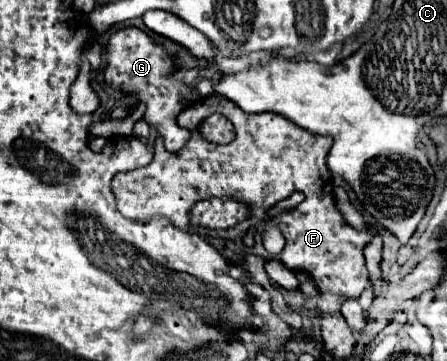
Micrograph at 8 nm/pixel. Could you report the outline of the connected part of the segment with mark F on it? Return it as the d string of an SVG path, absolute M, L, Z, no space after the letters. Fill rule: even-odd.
M212 95L212 97L206 97L206 99L198 99L194 105L188 105L178 115L176 121L178 121L178 125L184 125L192 133L190 141L180 151L168 153L162 147L160 139L158 139L156 145L154 145L154 159L152 159L150 165L114 175L114 179L112 179L112 191L114 191L116 203L118 203L118 209L122 211L122 215L128 217L128 219L138 219L138 221L150 219L154 215L172 219L176 213L188 213L190 207L196 201L204 201L204 199L210 199L210 197L220 197L222 193L244 193L244 201L250 205L252 217L246 219L244 223L238 223L236 227L232 227L228 231L218 231L218 237L224 237L224 239L242 239L242 235L248 233L250 227L254 227L256 229L254 239L258 243L258 253L264 257L264 261L276 259L276 261L284 263L290 271L294 271L294 273L306 273L308 277L312 277L312 281L316 283L316 287L320 291L320 299L318 299L318 305L316 305L318 315L322 319L328 319L328 317L340 319L342 317L342 313L340 313L342 303L346 299L360 297L362 291L368 287L370 279L368 279L368 271L366 271L366 265L364 265L362 249L376 235L376 231L374 229L370 229L370 231L358 231L358 229L350 227L346 223L346 219L342 217L342 213L336 209L332 175L330 175L328 165L326 165L326 155L328 155L328 151L332 147L332 137L314 135L314 133L298 127L296 123L288 121L286 117L282 117L278 113L256 113L256 115L244 113L240 107L236 107L232 101L228 101L222 95ZM210 113L220 113L228 121L234 123L236 139L232 143L228 143L228 145L212 145L212 143L204 141L204 137L200 135L200 125L202 125L202 121ZM294 191L304 193L306 199L298 207L294 207L294 209L290 209L290 211L286 211L286 213L276 215L276 217L270 219L268 217L268 209L272 209L278 201L290 197ZM268 223L278 225L282 229L284 237L286 237L286 247L278 255L270 255L270 253L266 253L260 247L260 235L262 235L262 229Z

